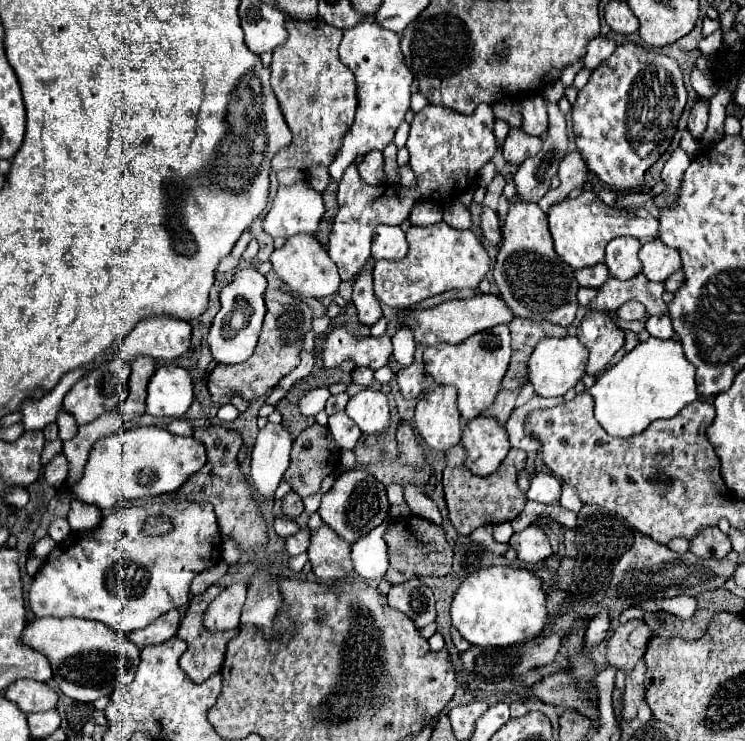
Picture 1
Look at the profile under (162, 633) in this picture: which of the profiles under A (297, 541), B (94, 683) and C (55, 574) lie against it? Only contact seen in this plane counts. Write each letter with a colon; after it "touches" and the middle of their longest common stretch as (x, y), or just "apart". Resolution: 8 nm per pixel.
A: apart
B: touches (132, 642)
C: touches (152, 621)

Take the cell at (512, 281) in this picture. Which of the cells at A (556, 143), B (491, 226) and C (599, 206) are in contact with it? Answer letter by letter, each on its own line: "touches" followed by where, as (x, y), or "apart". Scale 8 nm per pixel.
A: touches (527, 201)
B: touches (502, 236)
C: touches (553, 245)

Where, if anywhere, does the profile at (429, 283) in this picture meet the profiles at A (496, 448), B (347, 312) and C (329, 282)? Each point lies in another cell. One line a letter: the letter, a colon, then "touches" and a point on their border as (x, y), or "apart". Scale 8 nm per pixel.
A: apart
B: apart
C: apart

